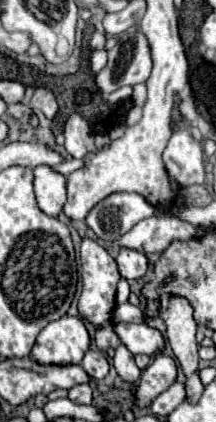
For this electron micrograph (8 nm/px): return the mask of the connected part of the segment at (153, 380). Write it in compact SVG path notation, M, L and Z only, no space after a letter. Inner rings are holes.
M158 354L152 364L144 370L136 398L140 406L150 404L160 392L164 392L176 380L176 362L166 354Z

